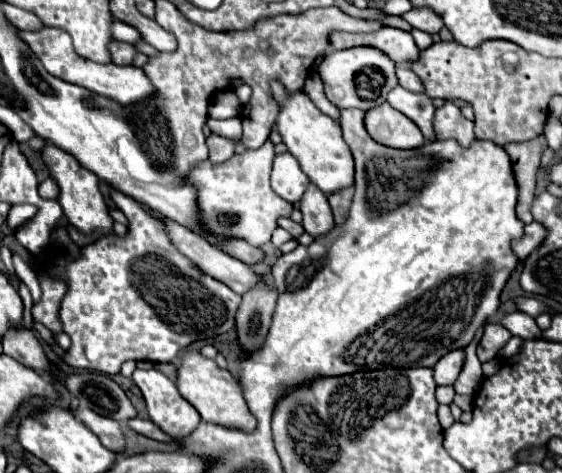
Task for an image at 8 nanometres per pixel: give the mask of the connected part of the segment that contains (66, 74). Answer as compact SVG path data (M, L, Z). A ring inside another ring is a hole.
M41 28L37 32L19 32L21 38L27 40L27 44L31 46L31 50L41 58L43 66L57 78L83 86L95 94L101 94L105 98L111 98L115 102L119 102L121 106L131 106L135 102L143 102L149 100L157 94L157 90L153 88L149 76L137 68L137 66L117 66L117 64L97 64L93 60L85 60L81 58L73 44L71 44L71 36L65 34L63 30L55 30L55 28Z

